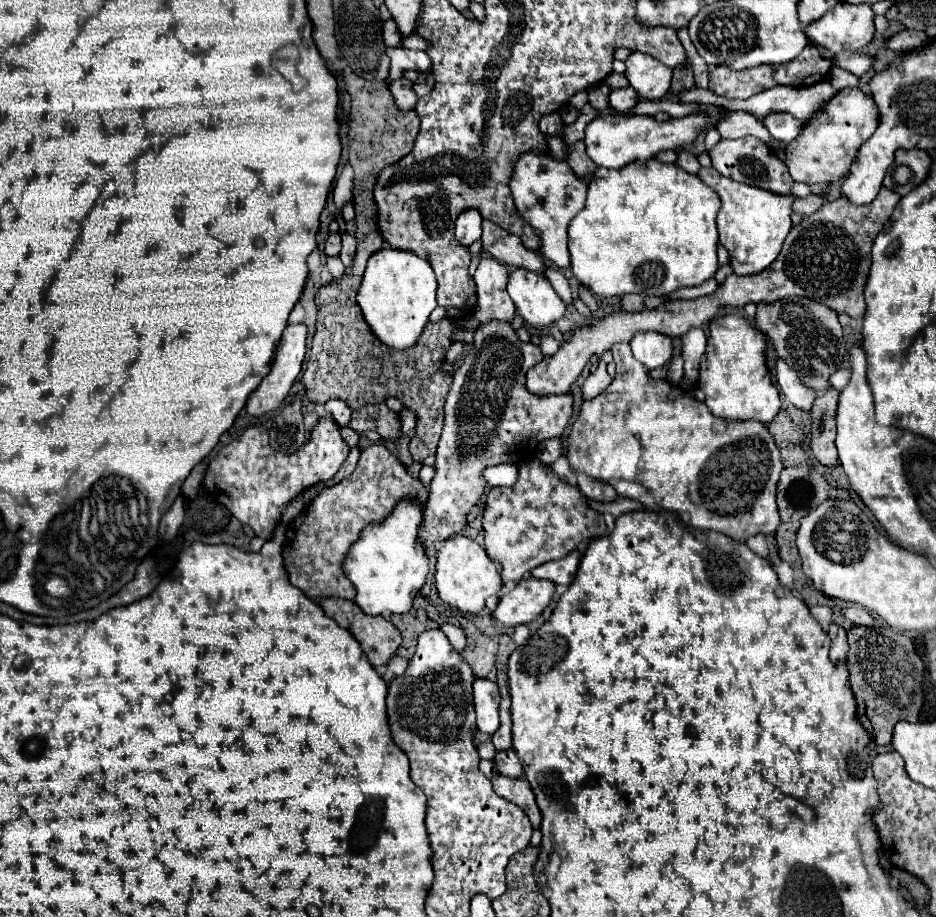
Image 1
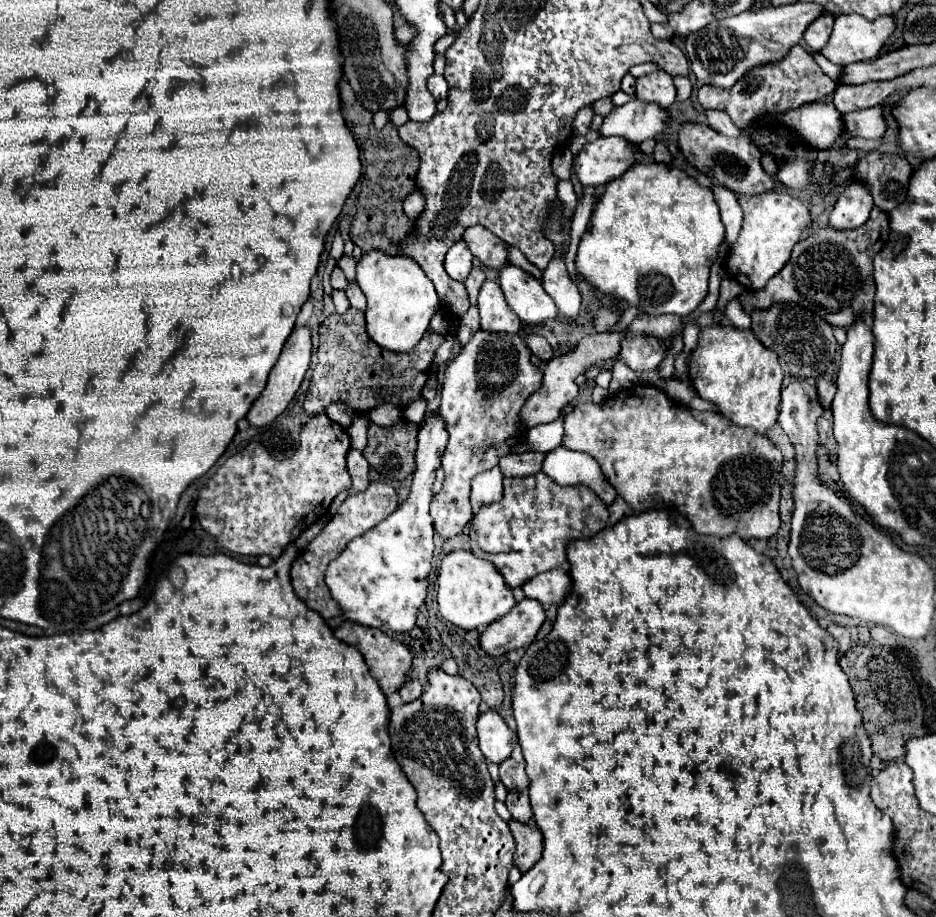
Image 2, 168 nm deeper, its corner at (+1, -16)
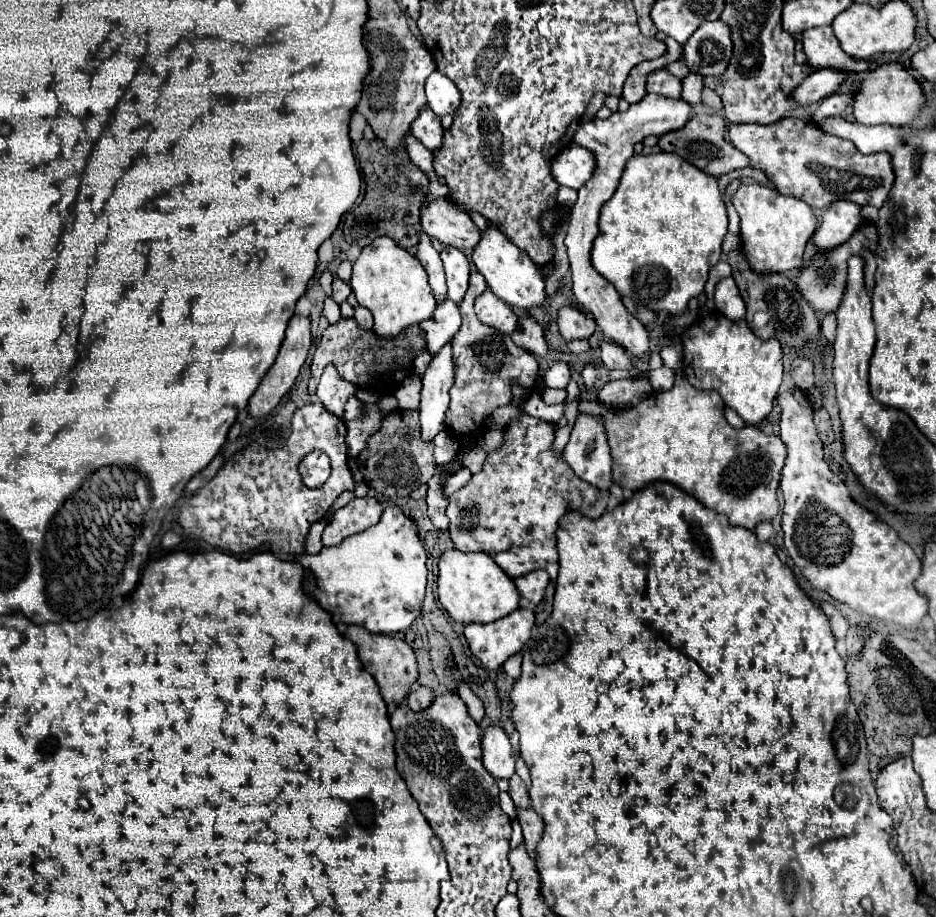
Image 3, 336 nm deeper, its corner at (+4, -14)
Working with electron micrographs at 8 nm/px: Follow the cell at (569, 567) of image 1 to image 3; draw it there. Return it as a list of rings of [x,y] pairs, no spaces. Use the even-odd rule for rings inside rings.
[[[535,570],[535,572],[529,572],[521,578],[517,578],[515,586],[523,598],[539,604],[543,600],[543,594],[545,594],[545,588],[549,586],[549,582],[551,582],[551,576],[545,570]]]

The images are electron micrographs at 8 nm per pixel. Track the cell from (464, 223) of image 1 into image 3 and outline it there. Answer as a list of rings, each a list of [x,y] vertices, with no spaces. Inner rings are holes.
[[[443,246],[441,260],[445,266],[445,276],[447,276],[447,288],[449,288],[447,296],[455,304],[459,304],[467,292],[467,286],[469,286],[469,272],[471,272],[469,260],[455,246]]]

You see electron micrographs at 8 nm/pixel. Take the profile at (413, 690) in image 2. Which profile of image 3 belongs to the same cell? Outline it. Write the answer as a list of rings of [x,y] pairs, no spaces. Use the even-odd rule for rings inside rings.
[[[415,686],[415,688],[407,694],[405,704],[407,704],[411,710],[423,710],[423,708],[427,708],[427,706],[431,704],[431,698],[433,698],[433,694],[431,694],[429,688],[425,688],[425,686]]]

